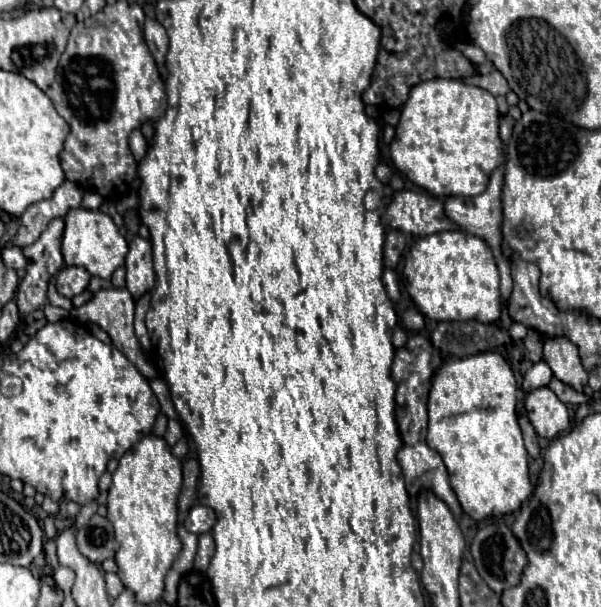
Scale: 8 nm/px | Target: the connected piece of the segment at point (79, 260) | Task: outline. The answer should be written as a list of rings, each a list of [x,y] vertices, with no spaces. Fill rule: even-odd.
[[[72,208],[64,216],[64,222],[66,226],[62,236],[62,256],[66,266],[82,266],[92,276],[110,278],[112,272],[124,264],[128,244],[118,234],[118,228],[108,214],[98,210],[88,210],[88,208]]]

